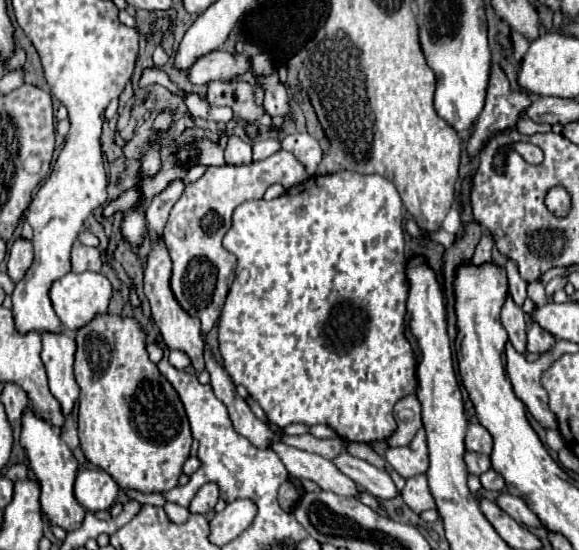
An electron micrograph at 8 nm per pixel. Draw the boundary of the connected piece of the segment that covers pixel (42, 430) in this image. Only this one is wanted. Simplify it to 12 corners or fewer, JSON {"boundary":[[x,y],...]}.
{"boundary":[[23,413],[21,445],[51,525],[77,529],[85,509],[77,459],[51,423]]}

